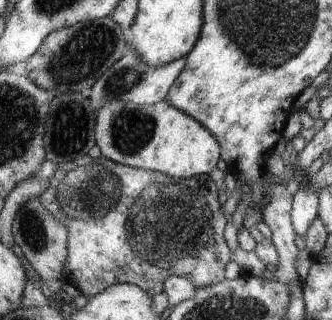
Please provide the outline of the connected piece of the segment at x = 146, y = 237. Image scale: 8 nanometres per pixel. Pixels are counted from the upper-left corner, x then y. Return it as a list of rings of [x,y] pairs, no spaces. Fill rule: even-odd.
[[[85,155],[71,163],[61,163],[55,177],[50,180],[49,188],[43,191],[39,201],[68,231],[64,281],[79,289],[87,299],[102,293],[112,284],[123,283],[137,285],[153,298],[164,292],[163,283],[171,275],[187,277],[195,288],[226,279],[226,265],[232,261],[233,254],[224,239],[230,219],[223,213],[222,191],[209,175],[175,180],[157,171],[127,167],[105,157],[91,159]]]

